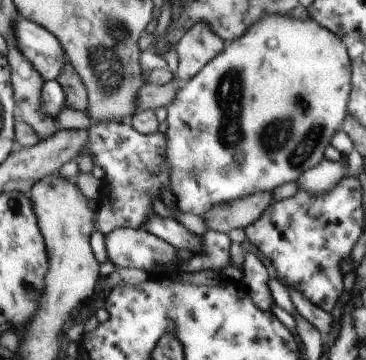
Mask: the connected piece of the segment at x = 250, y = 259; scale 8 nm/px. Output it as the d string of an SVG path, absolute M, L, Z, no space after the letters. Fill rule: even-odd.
M250 248L248 253L244 254L242 263L244 277L241 285L251 294L251 298L260 309L272 313L272 306L275 302L268 287L270 277L264 263L256 255L257 250L255 248Z

